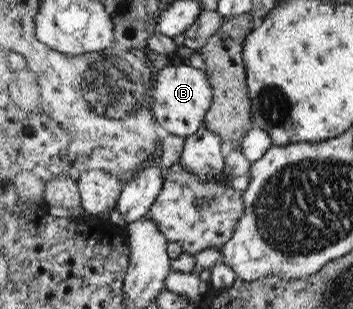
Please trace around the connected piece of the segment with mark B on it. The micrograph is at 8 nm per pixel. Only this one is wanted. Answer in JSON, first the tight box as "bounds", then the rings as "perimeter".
{"bounds":[156,63,215,138],"perimeter":[[[189,63],[168,65],[157,74],[156,91],[157,121],[171,134],[189,138],[205,127],[215,101],[215,89],[206,70],[196,69]]]}

